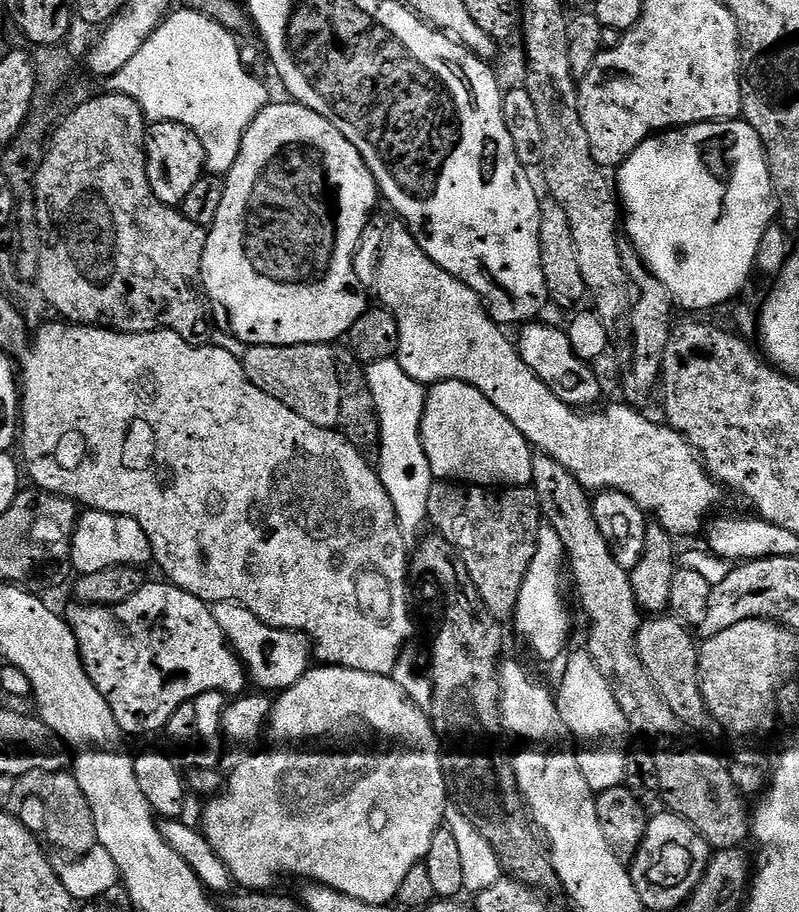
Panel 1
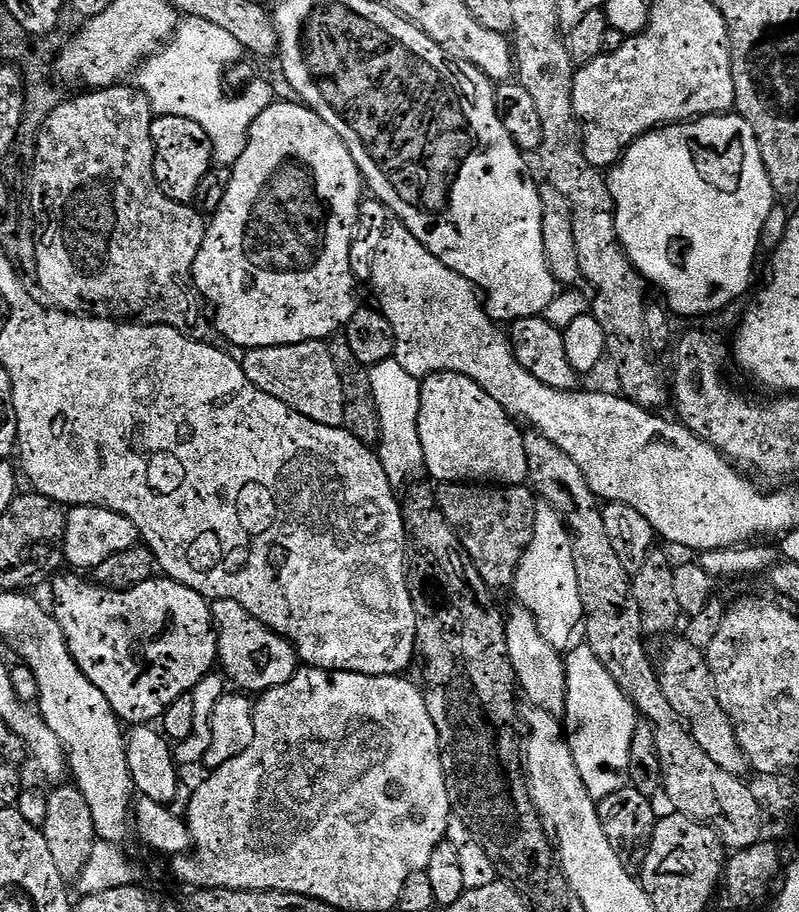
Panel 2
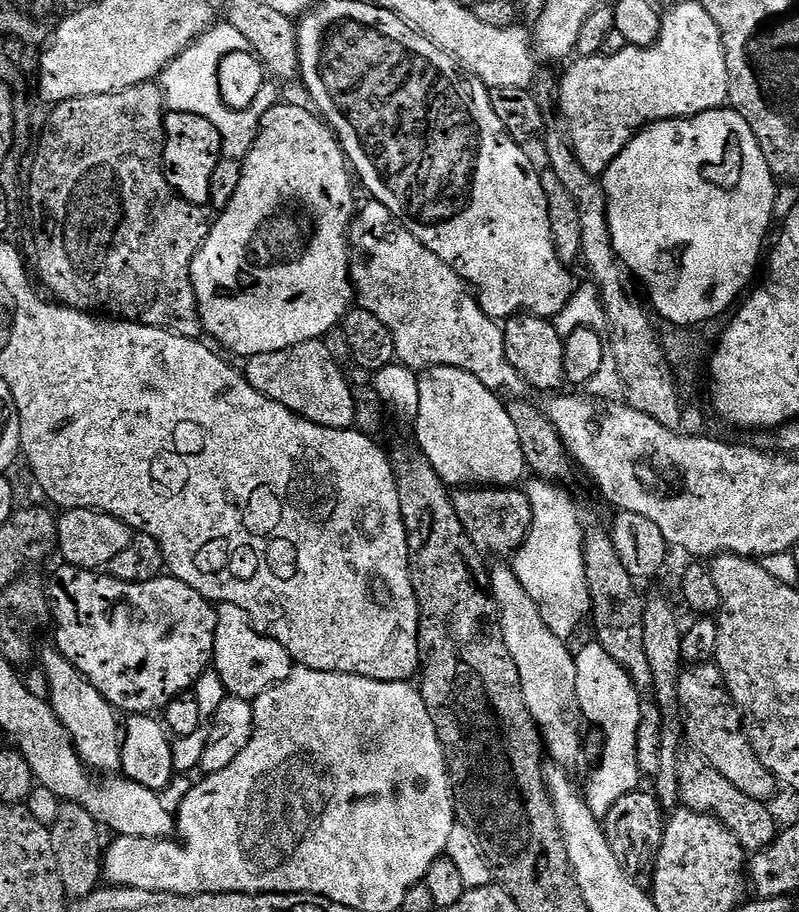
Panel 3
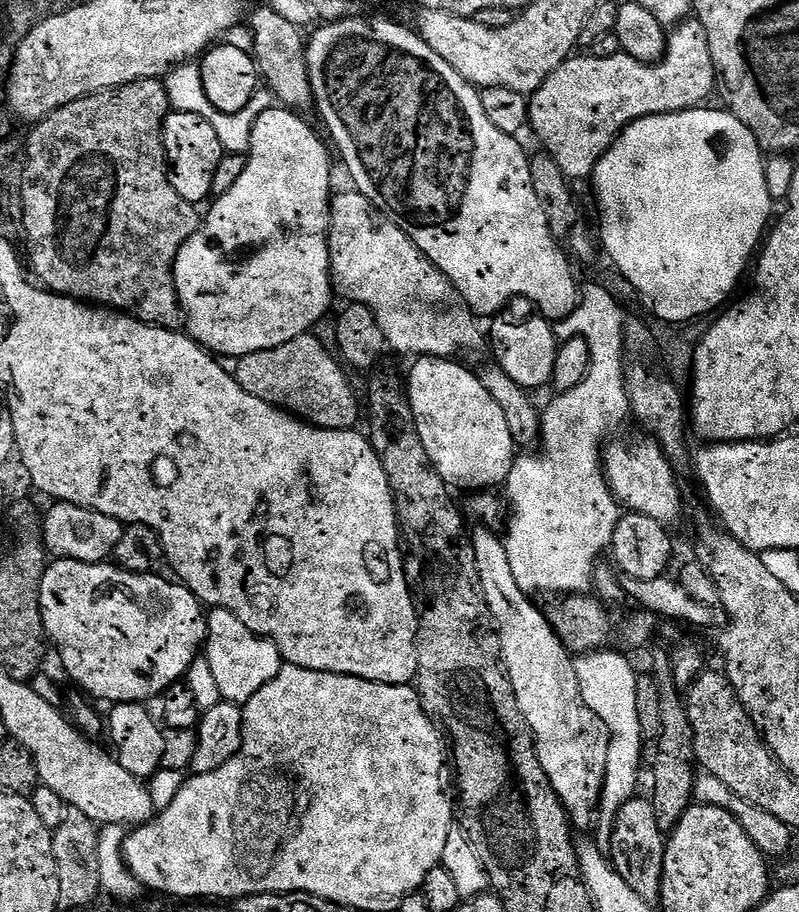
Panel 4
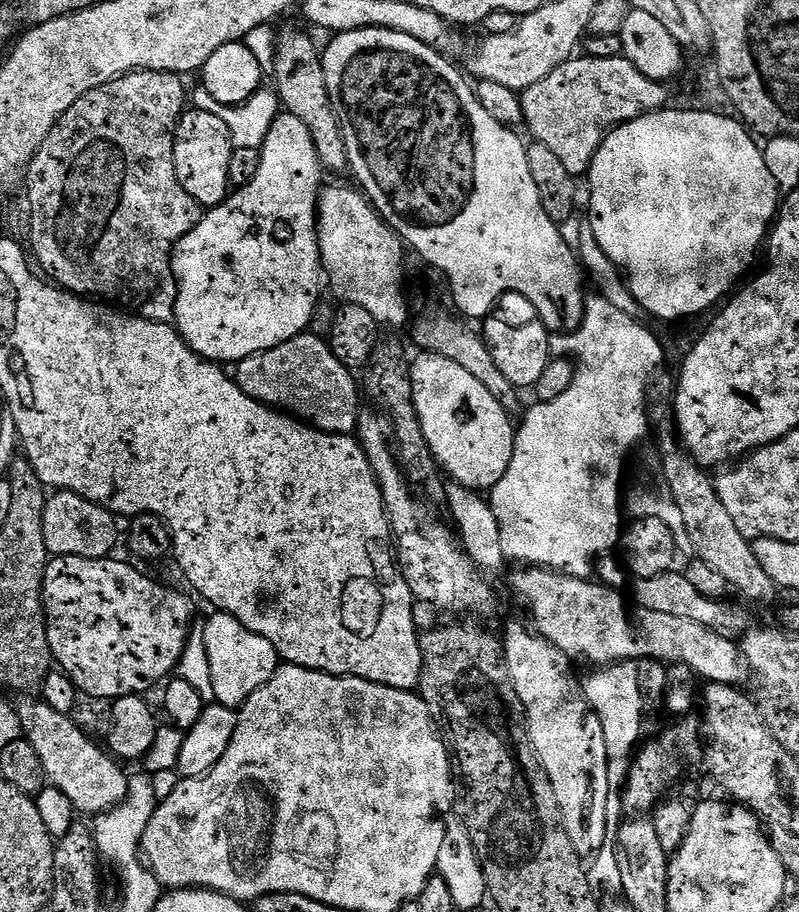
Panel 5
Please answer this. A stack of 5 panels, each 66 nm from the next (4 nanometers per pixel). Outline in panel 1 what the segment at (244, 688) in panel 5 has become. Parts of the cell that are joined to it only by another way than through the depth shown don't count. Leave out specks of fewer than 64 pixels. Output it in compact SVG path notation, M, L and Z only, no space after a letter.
M235 602L215 605L212 613L218 626L222 626L225 636L228 637L233 652L239 656L240 663L244 665L251 683L260 687L257 689L276 694L294 686L294 682L298 682L308 673L314 660L314 652L309 641L301 633L272 628L266 622L259 620L250 609Z

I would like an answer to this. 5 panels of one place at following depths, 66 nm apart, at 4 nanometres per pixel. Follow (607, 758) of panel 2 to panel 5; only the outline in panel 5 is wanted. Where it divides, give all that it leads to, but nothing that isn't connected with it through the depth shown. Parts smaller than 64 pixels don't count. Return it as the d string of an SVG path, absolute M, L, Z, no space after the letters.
M622 660L601 667L587 681L583 681L584 698L589 709L600 719L600 732L604 735L603 755L608 758L608 793L606 802L606 834L615 838L622 823L623 801L619 791L628 777L630 761L637 751L640 740L640 719L646 716L642 706L642 694L638 694L638 670L630 660Z

